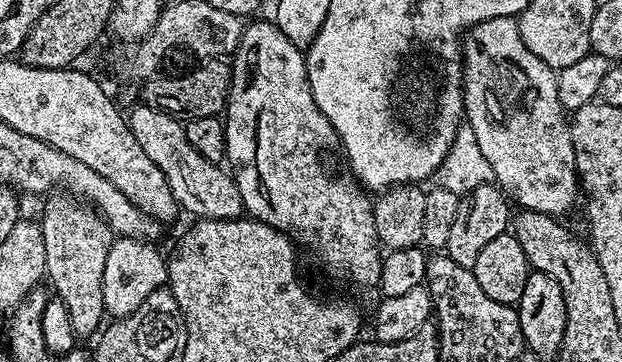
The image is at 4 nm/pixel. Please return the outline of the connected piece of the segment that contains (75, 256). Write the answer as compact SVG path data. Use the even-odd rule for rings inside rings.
M53 192L45 200L49 201L44 205L44 218L38 221L42 243L46 247L46 277L49 282L52 280L56 288L55 296L66 303L70 327L74 327L77 338L91 338L101 328L106 317L102 274L106 272L106 255L110 255L114 234L112 226L95 208L87 209L83 200L75 196L63 197L61 193Z

